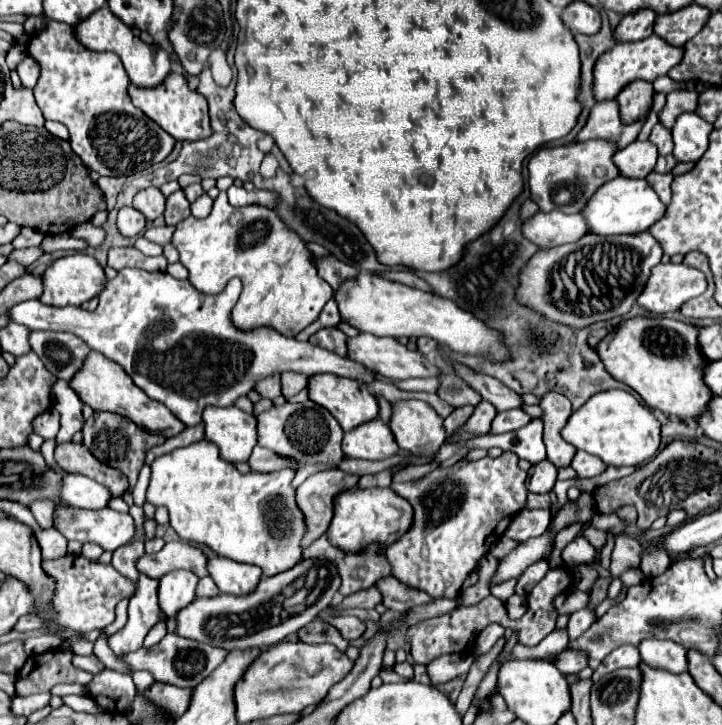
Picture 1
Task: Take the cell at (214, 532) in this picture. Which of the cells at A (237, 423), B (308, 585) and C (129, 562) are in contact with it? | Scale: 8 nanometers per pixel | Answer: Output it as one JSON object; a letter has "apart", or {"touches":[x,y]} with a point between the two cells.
{"A":{"touches":[218,451]},"B":{"touches":[284,570]},"C":"apart"}

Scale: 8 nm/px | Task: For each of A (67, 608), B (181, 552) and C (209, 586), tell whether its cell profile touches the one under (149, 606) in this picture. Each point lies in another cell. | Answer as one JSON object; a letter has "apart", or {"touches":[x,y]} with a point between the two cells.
{"A":{"touches":[134,590]},"B":{"touches":[149,576]},"C":"apart"}

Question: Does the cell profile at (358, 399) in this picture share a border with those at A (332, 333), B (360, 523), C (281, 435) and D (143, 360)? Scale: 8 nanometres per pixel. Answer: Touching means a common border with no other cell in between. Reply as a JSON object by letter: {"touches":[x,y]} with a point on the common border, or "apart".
{"A":"apart","B":"apart","C":{"touches":[329,413]},"D":{"touches":[339,375]}}

